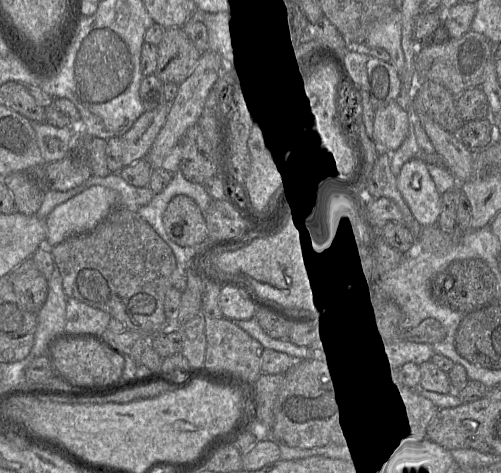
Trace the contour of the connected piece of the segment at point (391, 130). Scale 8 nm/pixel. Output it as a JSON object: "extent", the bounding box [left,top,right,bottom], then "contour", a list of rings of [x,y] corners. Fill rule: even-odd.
{"extent":[373,102,409,153],"contour":[[[397,102],[375,110],[373,140],[379,153],[396,151],[408,136],[409,130],[408,113]]]}

